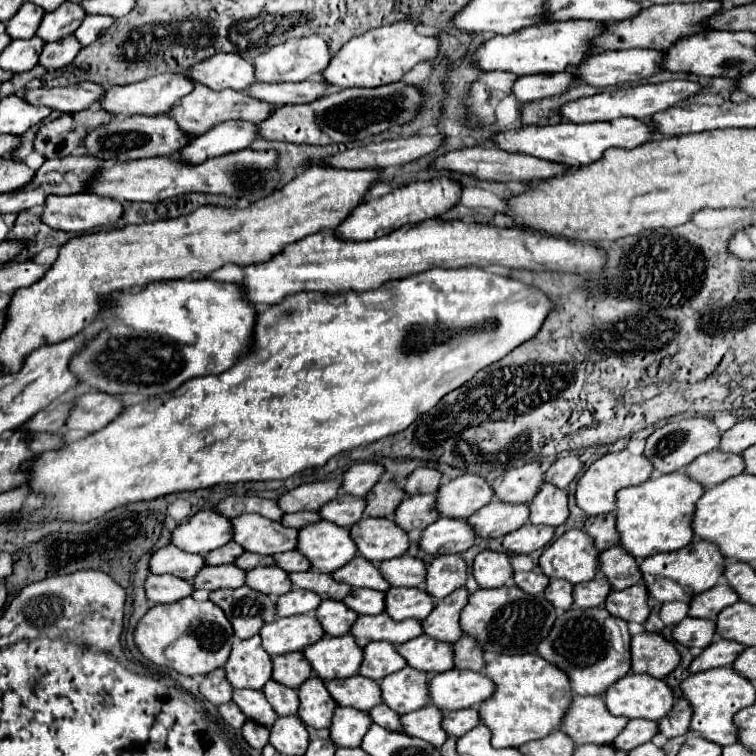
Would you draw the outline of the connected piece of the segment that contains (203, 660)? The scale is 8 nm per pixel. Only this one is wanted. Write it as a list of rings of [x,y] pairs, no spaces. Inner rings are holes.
[[[192,597],[150,607],[134,629],[134,643],[150,663],[190,677],[208,675],[222,667],[230,655],[232,639],[234,631],[222,609],[212,601],[196,601]]]

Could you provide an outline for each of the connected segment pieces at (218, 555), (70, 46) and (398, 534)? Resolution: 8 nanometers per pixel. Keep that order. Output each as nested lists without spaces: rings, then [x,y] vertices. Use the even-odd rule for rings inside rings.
[[[226,543],[224,547],[218,547],[212,553],[204,555],[204,563],[206,565],[224,565],[224,563],[232,563],[238,555],[242,555],[242,547],[238,547],[236,543]]]
[[[70,35],[66,39],[60,39],[58,43],[44,45],[38,63],[44,69],[62,69],[74,61],[74,57],[78,55],[80,49],[82,49],[82,45]]]
[[[362,517],[350,527],[350,537],[358,547],[358,555],[372,563],[400,557],[410,545],[408,535],[386,517]]]

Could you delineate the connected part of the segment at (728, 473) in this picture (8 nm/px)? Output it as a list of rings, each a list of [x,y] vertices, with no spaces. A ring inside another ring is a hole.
[[[710,451],[684,467],[684,473],[696,483],[702,483],[704,489],[710,489],[716,483],[722,483],[734,475],[740,475],[742,471],[744,471],[742,455],[730,455],[724,451]]]

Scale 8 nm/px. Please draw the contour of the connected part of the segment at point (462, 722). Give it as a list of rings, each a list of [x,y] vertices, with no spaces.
[[[460,709],[460,711],[444,713],[442,729],[452,737],[462,737],[470,729],[474,729],[478,723],[480,723],[480,719],[478,719],[476,709]]]

